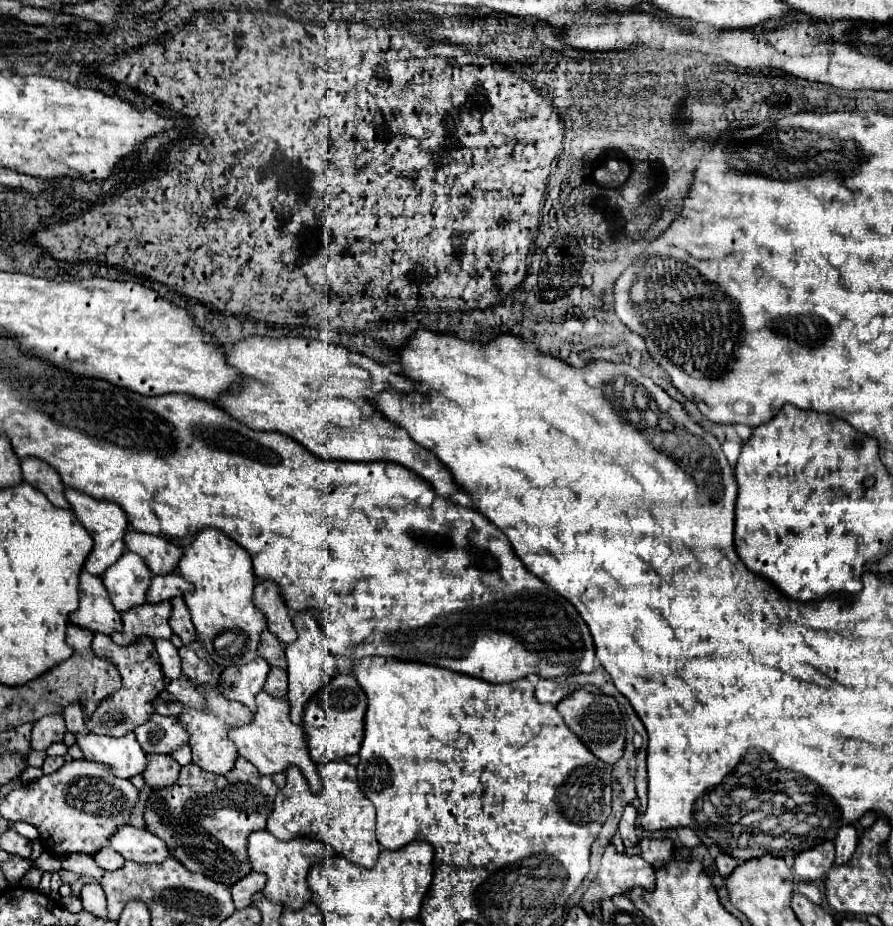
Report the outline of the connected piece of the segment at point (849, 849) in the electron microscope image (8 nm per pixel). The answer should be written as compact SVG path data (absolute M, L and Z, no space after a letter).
M842 826L840 832L836 834L836 864L846 864L854 850L856 850L856 844L858 844L858 834L856 834L856 828L854 826Z

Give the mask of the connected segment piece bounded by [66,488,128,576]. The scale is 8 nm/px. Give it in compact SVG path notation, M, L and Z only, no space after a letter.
M72 488L66 490L66 498L72 504L72 510L78 516L78 520L84 524L84 528L94 538L94 550L90 552L84 570L94 574L94 576L102 576L126 550L124 534L126 534L126 528L128 528L128 520L124 516L124 510L118 504L112 504L108 500L96 500L92 496L78 492L78 490L72 490Z

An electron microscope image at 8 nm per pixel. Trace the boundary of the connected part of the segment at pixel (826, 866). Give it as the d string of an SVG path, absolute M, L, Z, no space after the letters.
M832 846L826 852L820 852L820 848L810 848L808 852L800 852L794 862L794 870L798 878L804 882L814 882L824 878L832 866L834 866Z

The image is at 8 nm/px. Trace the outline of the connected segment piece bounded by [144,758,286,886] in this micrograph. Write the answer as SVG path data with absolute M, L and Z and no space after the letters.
M238 758L236 766L224 776L208 774L196 764L188 764L180 770L180 778L172 788L150 794L144 812L146 828L168 844L172 856L184 868L232 886L252 870L246 852L248 836L266 830L274 798L284 784L284 774L264 776L246 758Z

